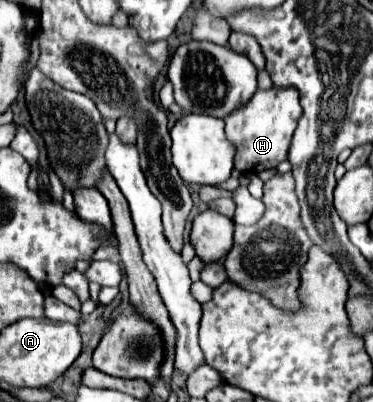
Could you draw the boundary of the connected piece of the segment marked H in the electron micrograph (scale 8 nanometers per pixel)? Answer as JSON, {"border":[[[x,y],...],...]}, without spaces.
{"border":[[[296,88],[258,90],[244,108],[224,118],[226,136],[236,148],[234,168],[240,172],[262,172],[266,168],[276,168],[288,156],[292,134],[296,130],[300,116],[302,106],[298,102]]]}

